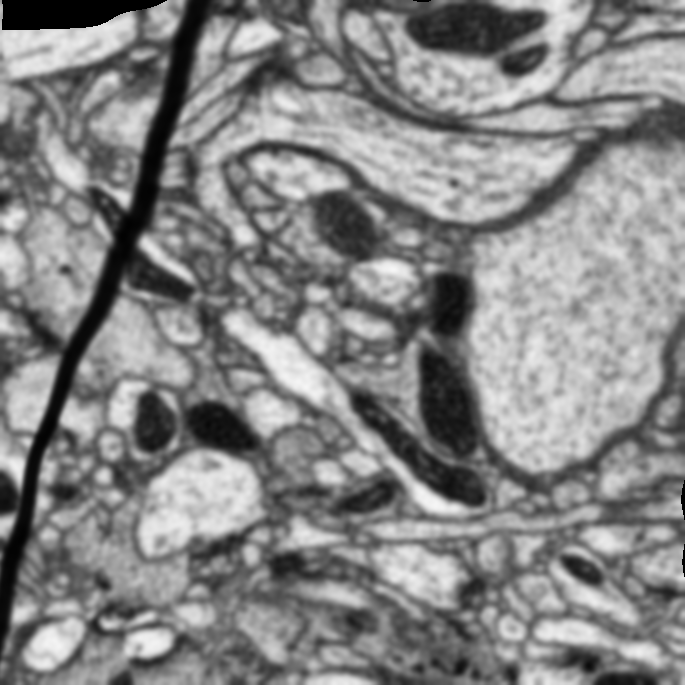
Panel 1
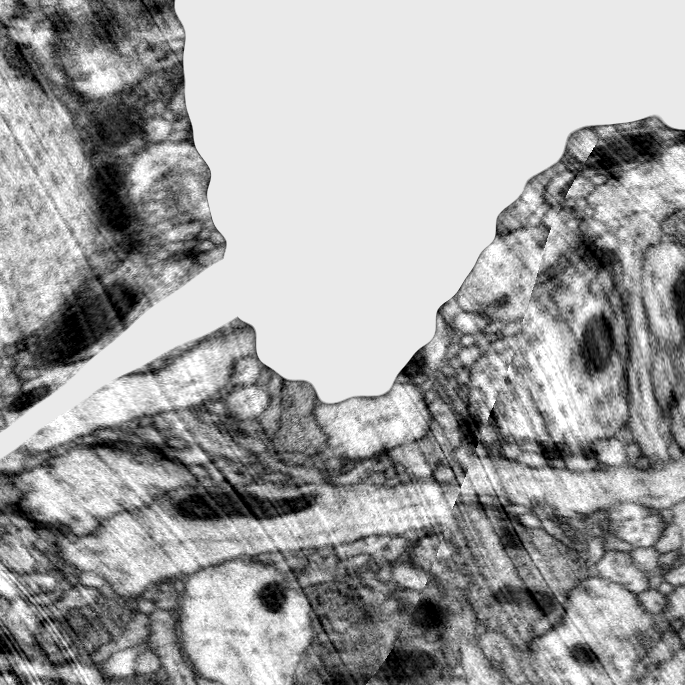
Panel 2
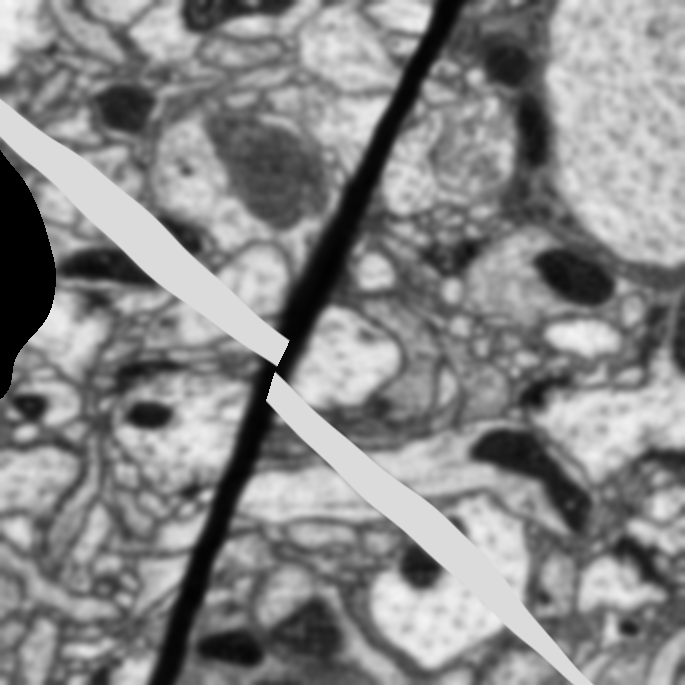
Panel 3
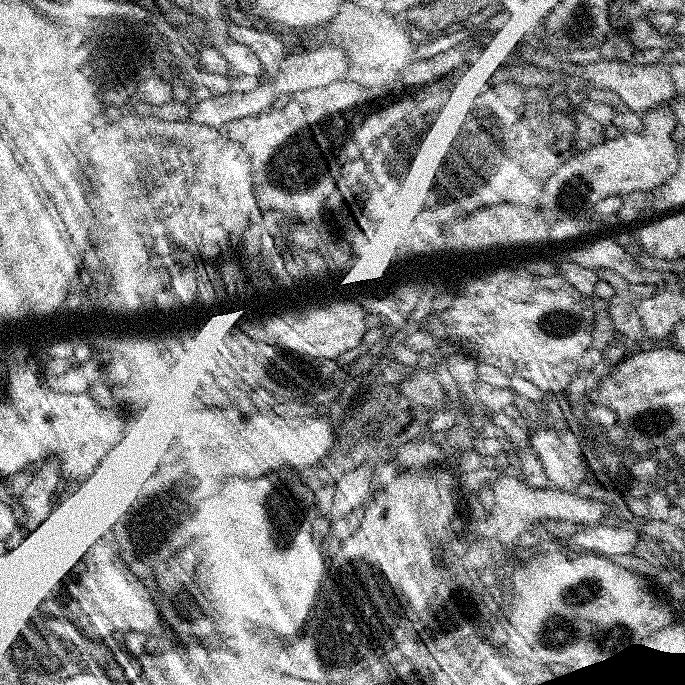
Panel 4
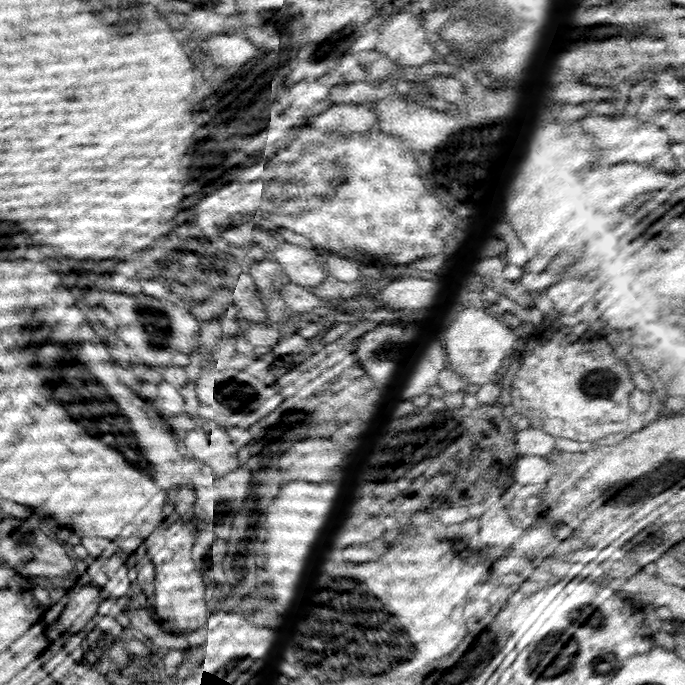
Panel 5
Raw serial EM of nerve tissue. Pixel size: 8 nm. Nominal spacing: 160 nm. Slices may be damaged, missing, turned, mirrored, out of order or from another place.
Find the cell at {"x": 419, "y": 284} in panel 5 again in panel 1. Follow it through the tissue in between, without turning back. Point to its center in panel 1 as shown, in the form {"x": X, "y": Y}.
{"x": 269, "y": 413}

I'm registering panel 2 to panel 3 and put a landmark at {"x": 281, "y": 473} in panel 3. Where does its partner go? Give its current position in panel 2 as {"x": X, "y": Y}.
{"x": 390, "y": 491}

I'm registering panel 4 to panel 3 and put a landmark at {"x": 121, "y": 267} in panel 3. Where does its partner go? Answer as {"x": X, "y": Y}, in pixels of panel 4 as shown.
{"x": 599, "y": 171}

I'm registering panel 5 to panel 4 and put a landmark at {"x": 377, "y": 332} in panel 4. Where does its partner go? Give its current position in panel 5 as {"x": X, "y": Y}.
{"x": 450, "y": 391}

